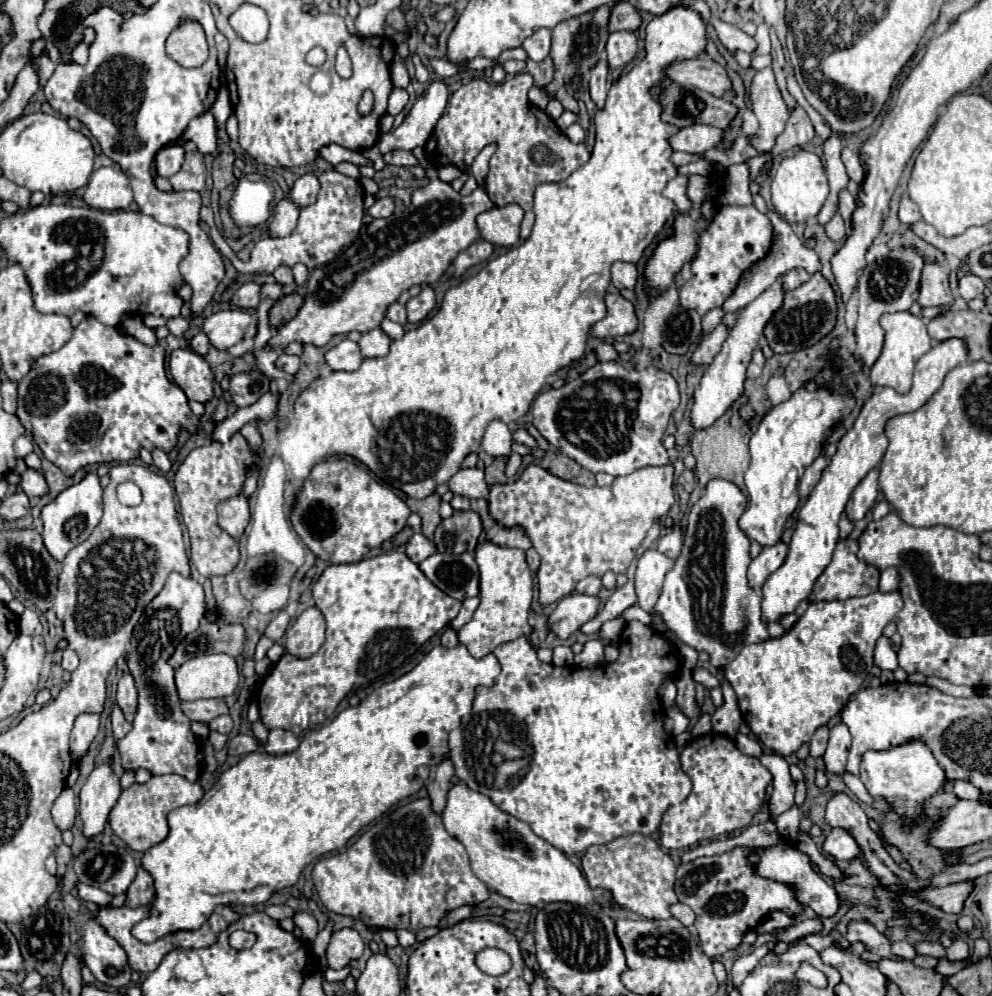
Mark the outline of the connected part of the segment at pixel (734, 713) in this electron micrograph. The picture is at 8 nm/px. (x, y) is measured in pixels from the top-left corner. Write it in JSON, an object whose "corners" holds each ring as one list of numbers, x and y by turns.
{"corners":[[723,680,721,684,721,690,723,690,723,698,725,698,725,704,721,708,715,710,711,722,713,722,713,730,717,734,723,734,723,736,731,736,735,738,737,730,739,730,739,724,741,724,741,712,739,712,739,706,737,706,737,698,735,698,735,692,733,692,733,686]]}

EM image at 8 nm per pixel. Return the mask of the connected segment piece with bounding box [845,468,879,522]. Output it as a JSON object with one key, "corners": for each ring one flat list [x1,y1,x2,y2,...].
{"corners":[[873,468,861,482,859,486,853,490,849,502,847,502,847,516,857,522,861,518,865,518,867,510,873,508,877,496,879,496,879,484,877,484,877,478,879,478,879,468]]}

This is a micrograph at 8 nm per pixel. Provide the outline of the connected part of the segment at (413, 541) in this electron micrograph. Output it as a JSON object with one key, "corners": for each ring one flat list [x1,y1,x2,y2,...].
{"corners":[[413,534,407,542,407,556,413,560,413,562,423,562,427,556,435,554,435,546,431,540,427,540,423,534]]}

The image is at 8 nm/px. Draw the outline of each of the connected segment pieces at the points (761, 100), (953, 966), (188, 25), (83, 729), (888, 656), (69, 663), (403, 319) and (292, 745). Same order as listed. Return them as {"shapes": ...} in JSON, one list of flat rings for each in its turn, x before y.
{"shapes":[[[763,68,761,72,755,74,751,84,751,102,753,102,753,112,761,124,751,144,761,152,769,152,779,132,783,132,787,116,791,114,791,110,785,106,781,98,771,68]],[[942,957,939,959,939,963,935,968,935,971,937,971,942,975,950,976,950,975,956,974,961,969,969,965,970,964,966,960,959,961,959,962,950,962,946,957]],[[181,22,167,38,167,56,183,68,201,66,207,56,207,40,199,22]],[[83,712,77,716,70,734,70,752,73,758,82,757,97,736,101,716,95,712]],[[881,636,875,646,875,666,881,670,895,670,897,668,897,652,893,650,889,638]],[[65,648,65,650,63,650,61,668,67,670,67,672,73,672,77,666,79,666,79,658,77,658,77,654,75,654,71,648]],[[399,302,389,304,389,308,387,308,385,316,387,316,389,320,393,320,393,322,399,322,401,326,405,326,405,324,407,324,407,310,405,310,405,306,401,306]],[[271,730,269,742,265,744,265,750,269,754,287,754,287,752,293,752,297,746,299,746,299,738,293,732]]]}

